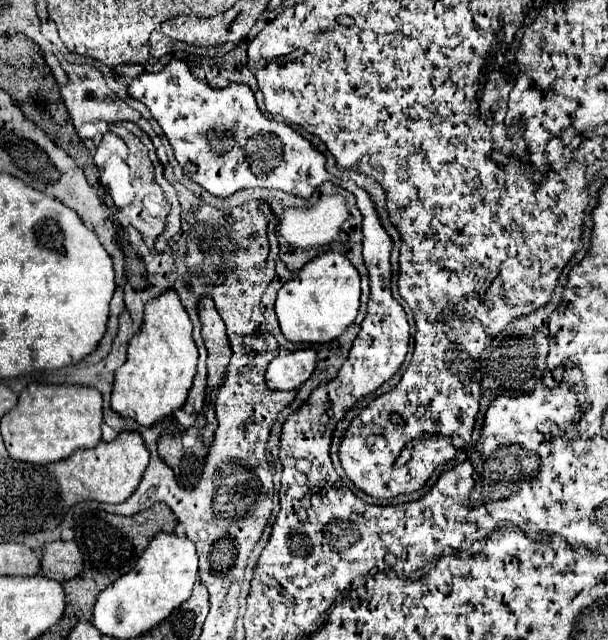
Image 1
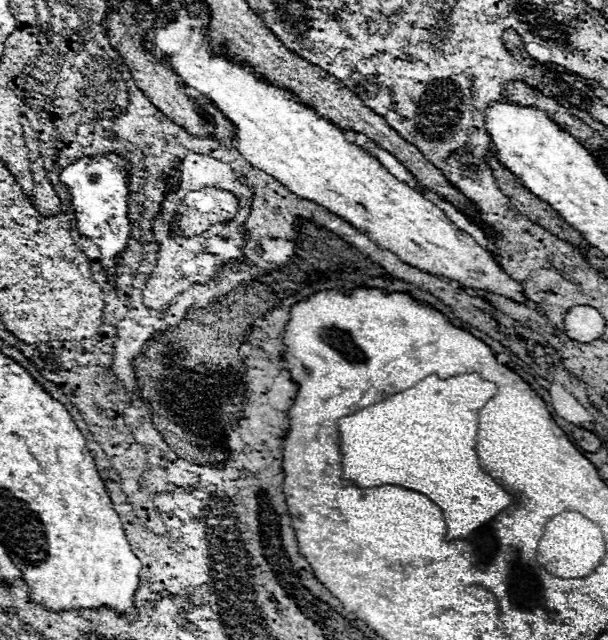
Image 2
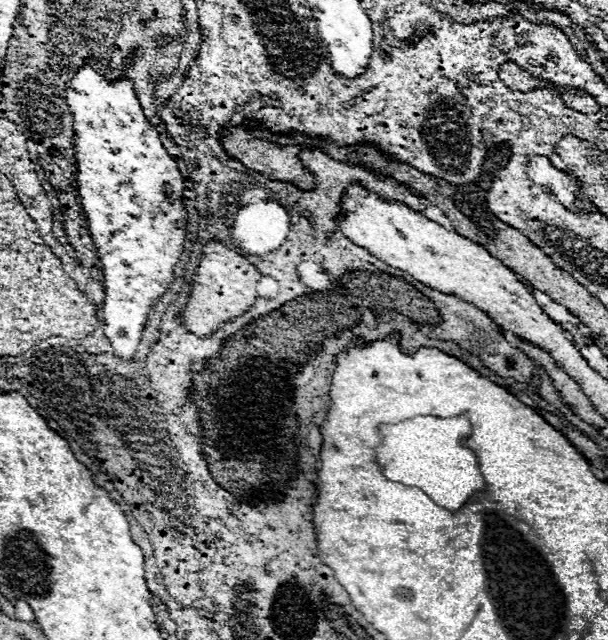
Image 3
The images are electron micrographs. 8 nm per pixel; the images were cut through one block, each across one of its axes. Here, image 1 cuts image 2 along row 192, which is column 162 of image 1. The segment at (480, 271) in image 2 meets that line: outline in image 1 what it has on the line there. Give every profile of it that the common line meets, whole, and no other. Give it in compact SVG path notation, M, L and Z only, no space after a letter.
M168 290L144 308L144 328L130 340L128 360L116 370L112 410L124 418L134 418L144 428L170 418L188 400L196 376L196 360L198 350L192 340L192 322L176 292Z

